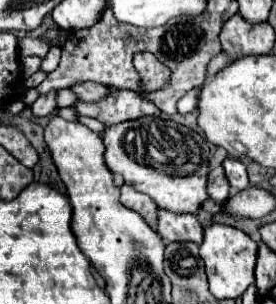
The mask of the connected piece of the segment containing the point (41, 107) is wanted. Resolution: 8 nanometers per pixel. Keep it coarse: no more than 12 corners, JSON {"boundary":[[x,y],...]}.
{"boundary":[[55,93],[39,95],[31,105],[35,117],[51,115],[57,109]]}

